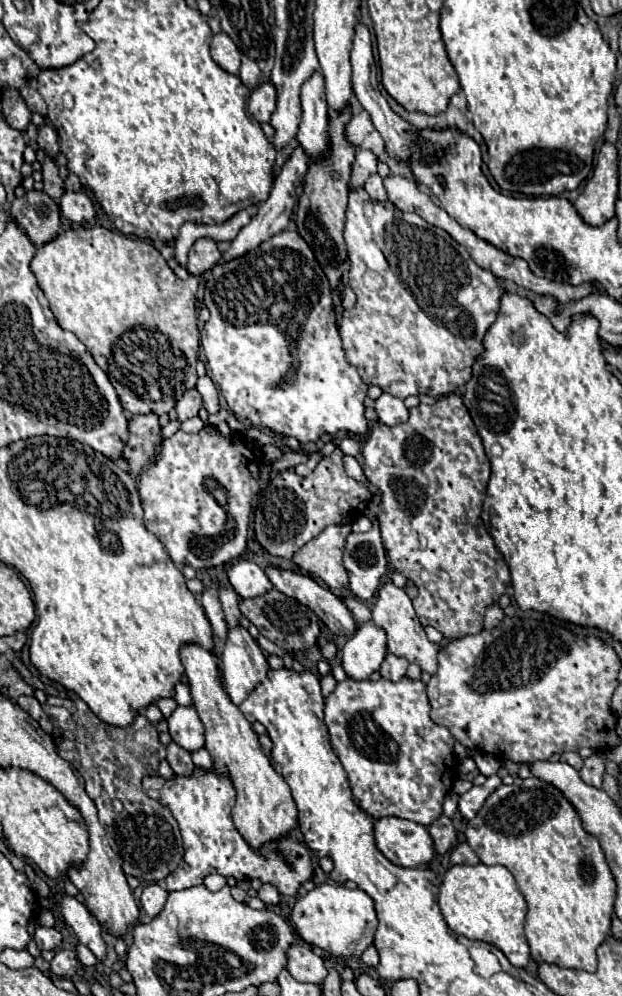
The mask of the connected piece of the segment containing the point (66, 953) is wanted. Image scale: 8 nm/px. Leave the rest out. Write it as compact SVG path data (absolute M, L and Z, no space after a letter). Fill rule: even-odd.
M57 950L53 962L51 962L51 972L61 976L61 978L71 978L77 970L79 962L73 950Z

